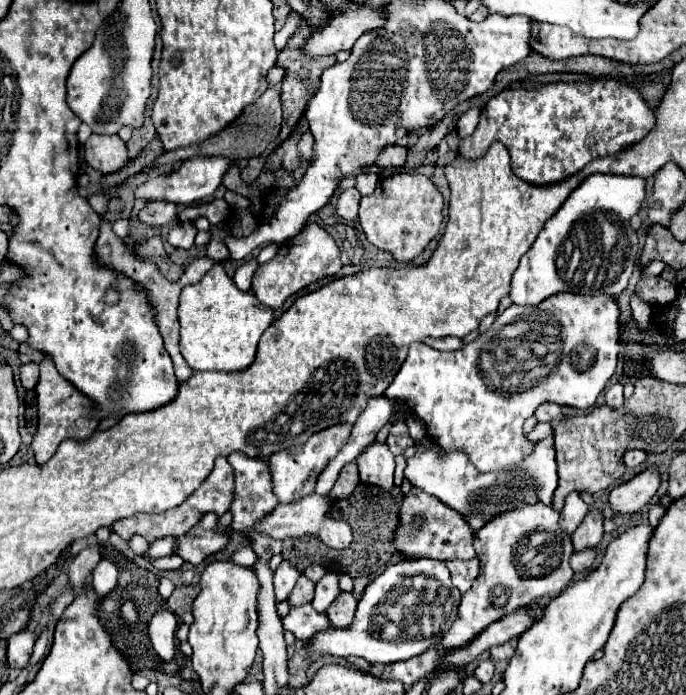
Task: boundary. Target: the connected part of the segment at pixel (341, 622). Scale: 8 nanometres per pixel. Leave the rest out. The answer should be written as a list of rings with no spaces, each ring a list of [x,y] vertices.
[[[341,592],[341,596],[327,610],[327,616],[329,616],[333,628],[349,628],[349,624],[353,622],[355,610],[357,610],[357,600],[353,598],[353,594]]]

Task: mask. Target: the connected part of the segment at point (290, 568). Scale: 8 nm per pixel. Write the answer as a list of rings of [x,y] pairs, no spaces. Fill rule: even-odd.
[[[283,560],[277,570],[275,570],[275,594],[277,594],[277,602],[287,600],[289,592],[293,590],[297,578],[301,576],[301,572],[287,560]]]

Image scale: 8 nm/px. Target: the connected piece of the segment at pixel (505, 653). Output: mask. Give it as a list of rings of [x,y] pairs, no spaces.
[[[513,638],[501,646],[493,646],[489,650],[489,656],[491,656],[491,660],[509,660],[513,656],[515,648],[517,648],[517,638]]]

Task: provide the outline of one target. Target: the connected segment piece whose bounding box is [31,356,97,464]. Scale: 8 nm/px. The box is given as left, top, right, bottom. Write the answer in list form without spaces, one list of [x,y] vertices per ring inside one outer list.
[[[49,356],[43,358],[43,362],[39,364],[39,382],[35,386],[35,394],[37,394],[37,434],[33,436],[31,448],[35,454],[35,462],[37,464],[45,464],[55,452],[57,446],[67,440],[87,440],[95,428],[97,428],[97,420],[93,418],[93,406],[91,400],[85,400],[85,396],[81,396],[81,392],[77,392],[73,388],[73,384],[67,384],[67,380],[57,372],[53,360],[49,360]]]

